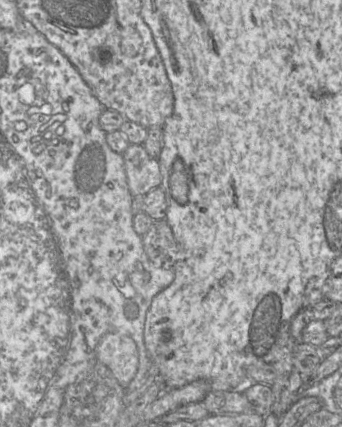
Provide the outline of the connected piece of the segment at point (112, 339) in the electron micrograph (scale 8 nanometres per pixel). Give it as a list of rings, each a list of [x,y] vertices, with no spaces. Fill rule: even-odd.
[[[106,333],[97,345],[96,355],[125,389],[138,369],[139,353],[135,341],[124,333]]]

